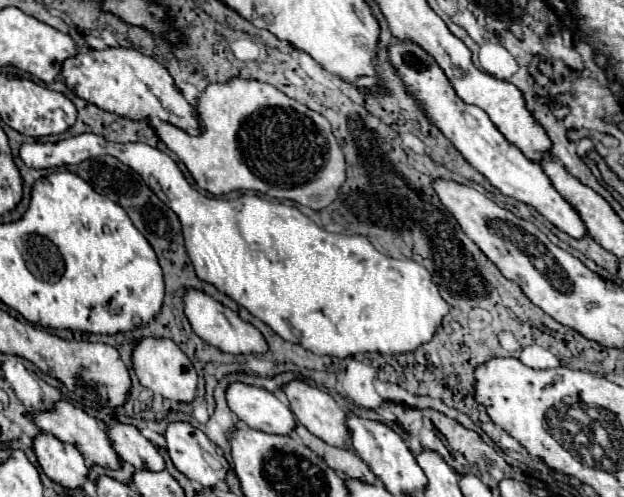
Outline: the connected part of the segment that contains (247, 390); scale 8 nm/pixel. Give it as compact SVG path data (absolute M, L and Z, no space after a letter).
M234 383L228 387L226 399L238 419L252 429L274 435L290 435L298 427L298 419L290 407L266 389Z

